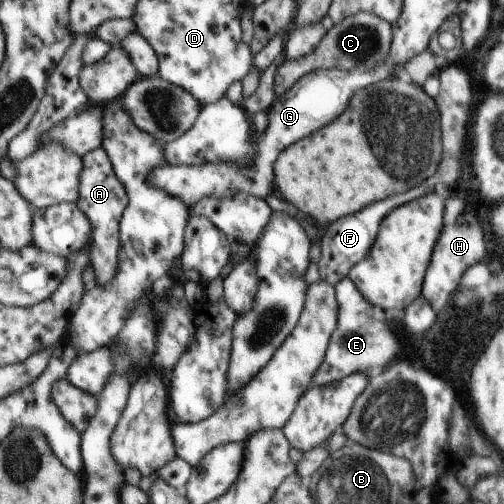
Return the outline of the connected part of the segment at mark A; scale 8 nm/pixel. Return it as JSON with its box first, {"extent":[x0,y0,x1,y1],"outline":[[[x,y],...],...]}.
{"extent":[76,145,129,285],"outline":[[[100,145],[94,150],[88,151],[83,156],[83,170],[80,173],[79,200],[76,204],[88,217],[93,231],[91,236],[89,262],[95,270],[94,285],[101,285],[112,280],[119,265],[119,250],[121,245],[120,221],[124,209],[127,208],[129,198],[124,183],[121,184],[111,158]]]}

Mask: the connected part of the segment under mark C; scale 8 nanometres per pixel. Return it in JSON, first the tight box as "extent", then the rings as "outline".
{"extent":[275,11,393,97],"outline":[[[359,11],[350,17],[345,17],[332,27],[320,44],[310,54],[296,60],[287,59],[278,67],[275,76],[276,97],[283,95],[294,86],[305,74],[320,69],[341,68],[347,71],[355,68],[360,72],[374,72],[374,68],[389,55],[393,39],[392,23],[377,17],[374,13]]]}

